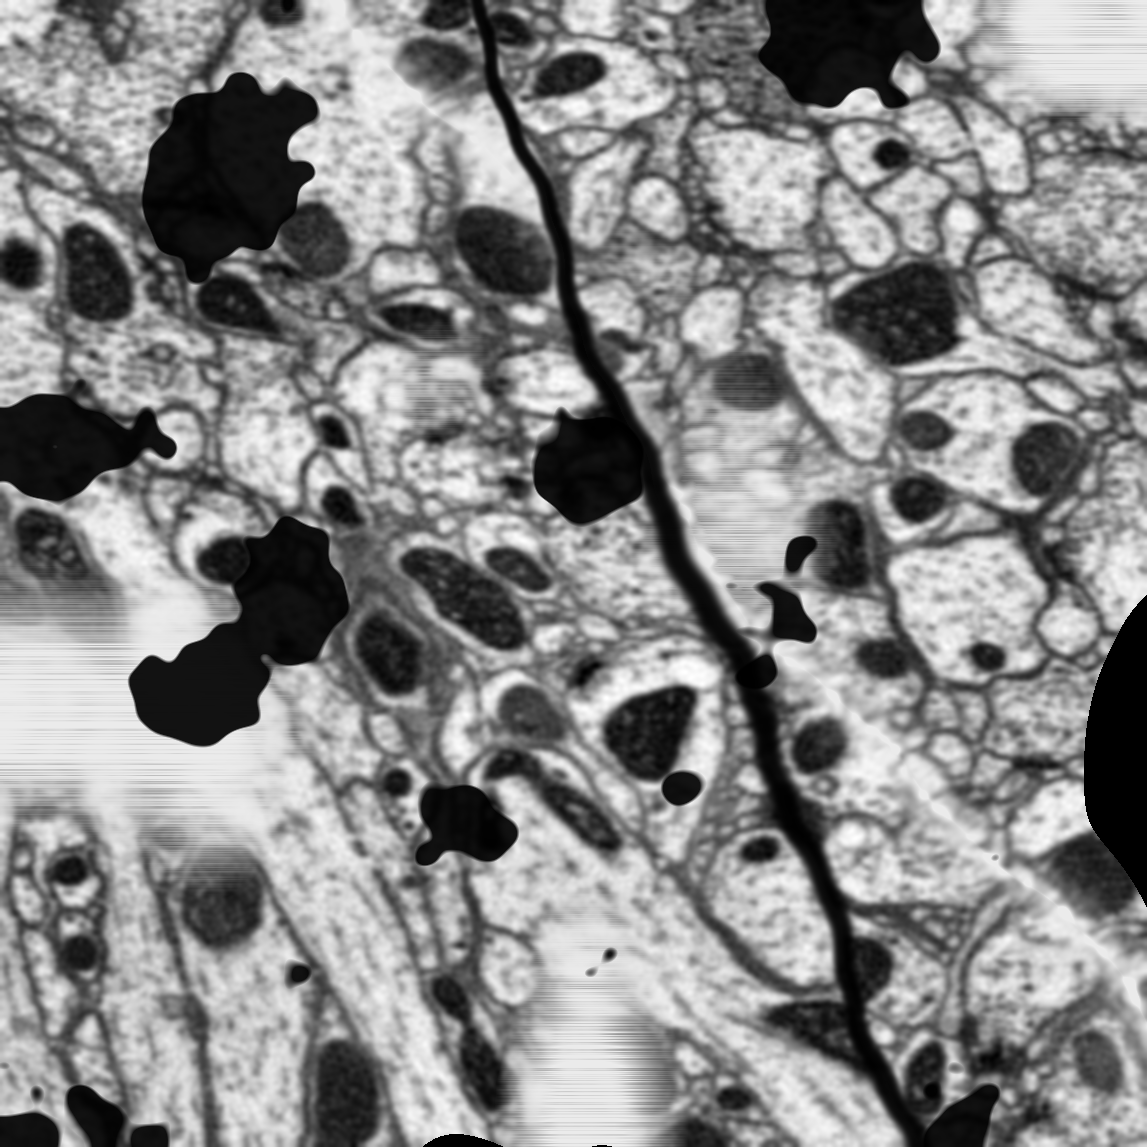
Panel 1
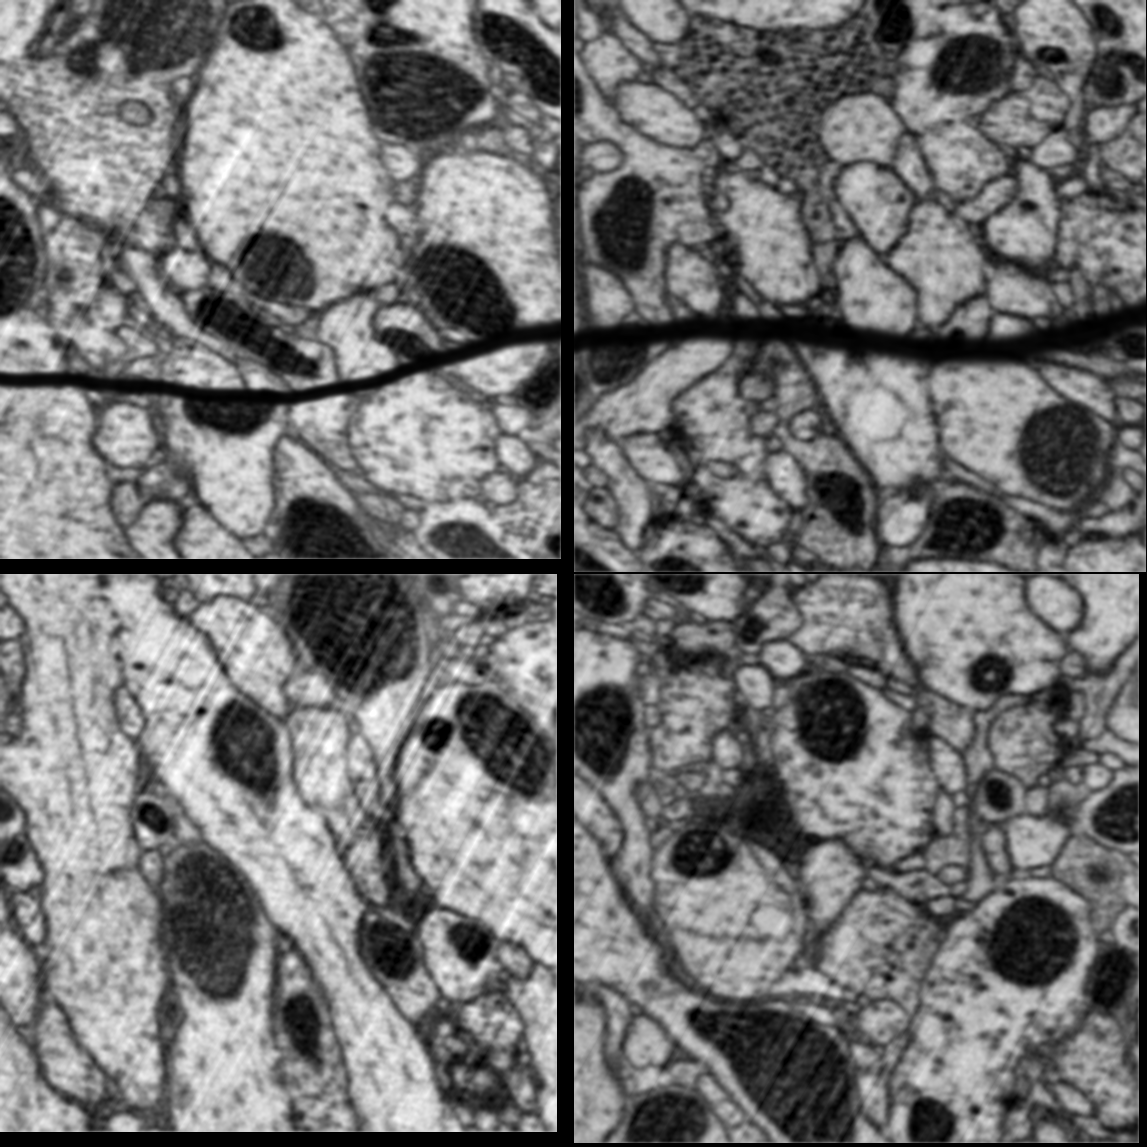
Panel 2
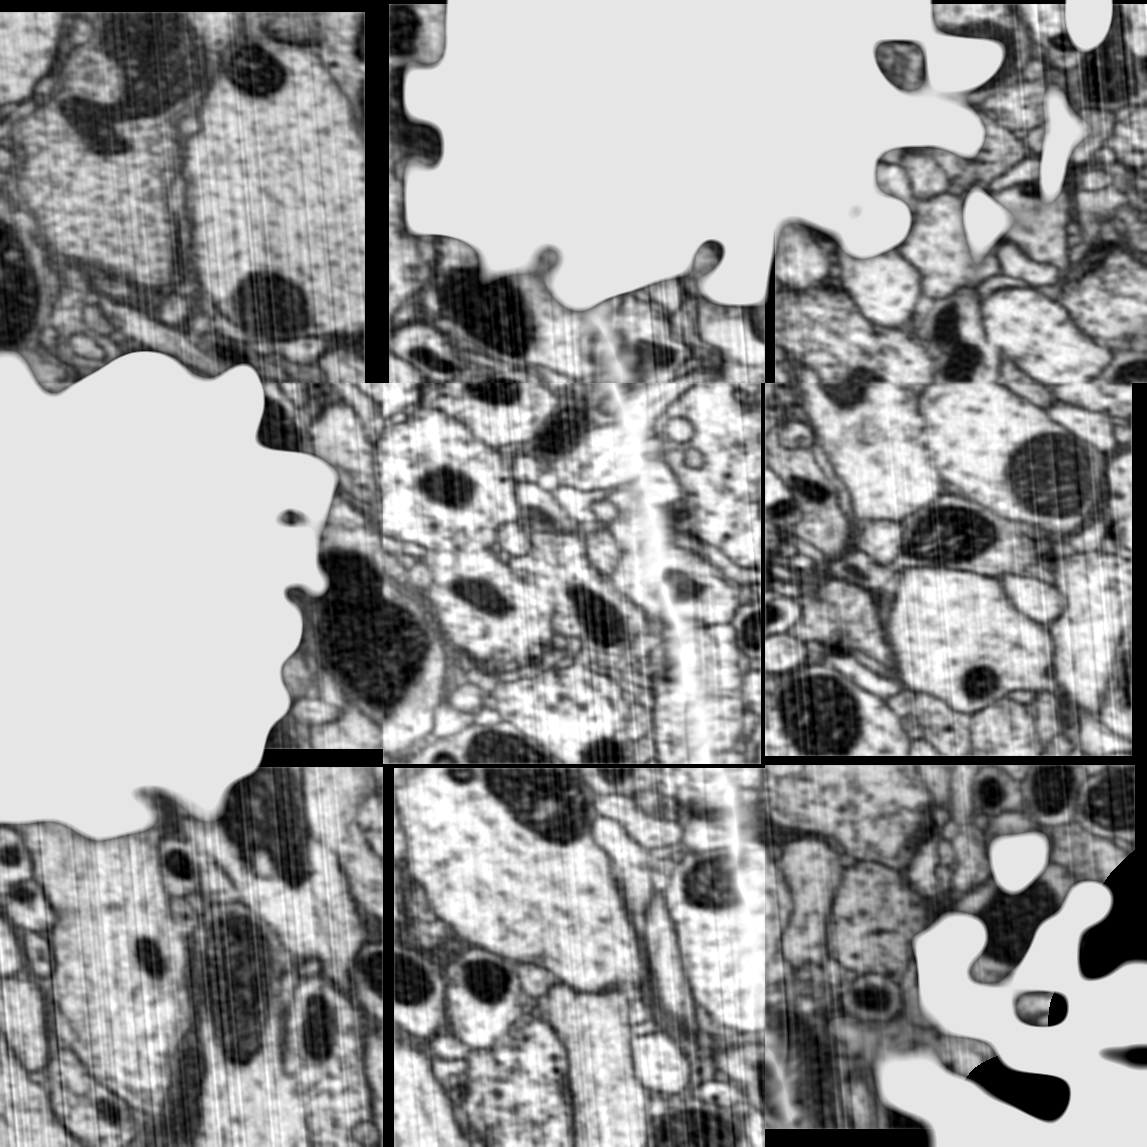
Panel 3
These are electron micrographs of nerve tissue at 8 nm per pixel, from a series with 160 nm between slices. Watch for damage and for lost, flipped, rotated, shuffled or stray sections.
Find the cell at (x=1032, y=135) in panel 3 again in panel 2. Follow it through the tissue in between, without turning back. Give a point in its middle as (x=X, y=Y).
(x=1056, y=150)

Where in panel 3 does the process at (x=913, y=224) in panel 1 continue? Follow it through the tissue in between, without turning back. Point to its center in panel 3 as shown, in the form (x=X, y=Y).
(x=959, y=251)

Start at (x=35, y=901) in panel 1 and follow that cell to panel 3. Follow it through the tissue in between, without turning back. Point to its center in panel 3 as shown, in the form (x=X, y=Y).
(x=0, y=950)

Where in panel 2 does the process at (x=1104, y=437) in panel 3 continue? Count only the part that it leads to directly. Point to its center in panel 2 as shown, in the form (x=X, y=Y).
(x=1078, y=384)

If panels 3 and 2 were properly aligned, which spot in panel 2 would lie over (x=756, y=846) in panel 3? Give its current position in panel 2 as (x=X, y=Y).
(x=741, y=844)

